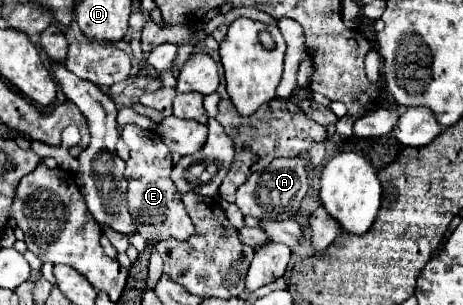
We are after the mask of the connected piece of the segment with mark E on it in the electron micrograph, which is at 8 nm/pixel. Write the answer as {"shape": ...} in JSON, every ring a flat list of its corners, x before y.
{"shape":[[136,124,124,126,122,134,126,146,130,148,130,158,124,172,124,178,130,178,130,214,136,218,136,222,140,222,140,236,146,238,148,244,168,238,186,240,194,232,194,226,184,210,180,192,170,178,172,154,168,146,164,146,164,140,156,132,142,130]]}

